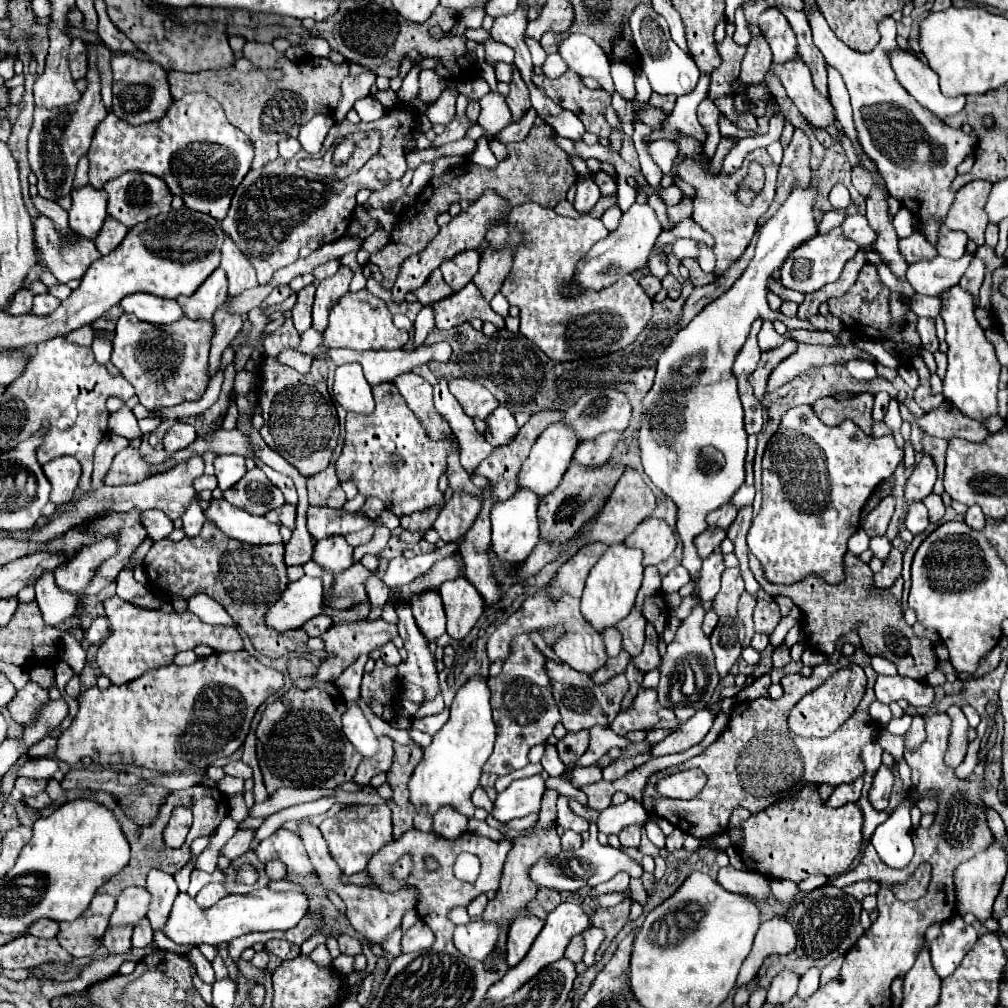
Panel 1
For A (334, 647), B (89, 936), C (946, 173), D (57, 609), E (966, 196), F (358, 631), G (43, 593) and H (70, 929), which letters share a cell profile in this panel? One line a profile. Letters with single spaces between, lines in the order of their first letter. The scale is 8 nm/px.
A F
B H
C
D G
E

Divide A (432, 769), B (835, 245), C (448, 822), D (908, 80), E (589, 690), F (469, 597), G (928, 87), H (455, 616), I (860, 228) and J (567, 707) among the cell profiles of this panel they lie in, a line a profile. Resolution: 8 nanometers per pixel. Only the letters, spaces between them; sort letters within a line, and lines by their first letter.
A
B
C
D G
E J
F H
I

